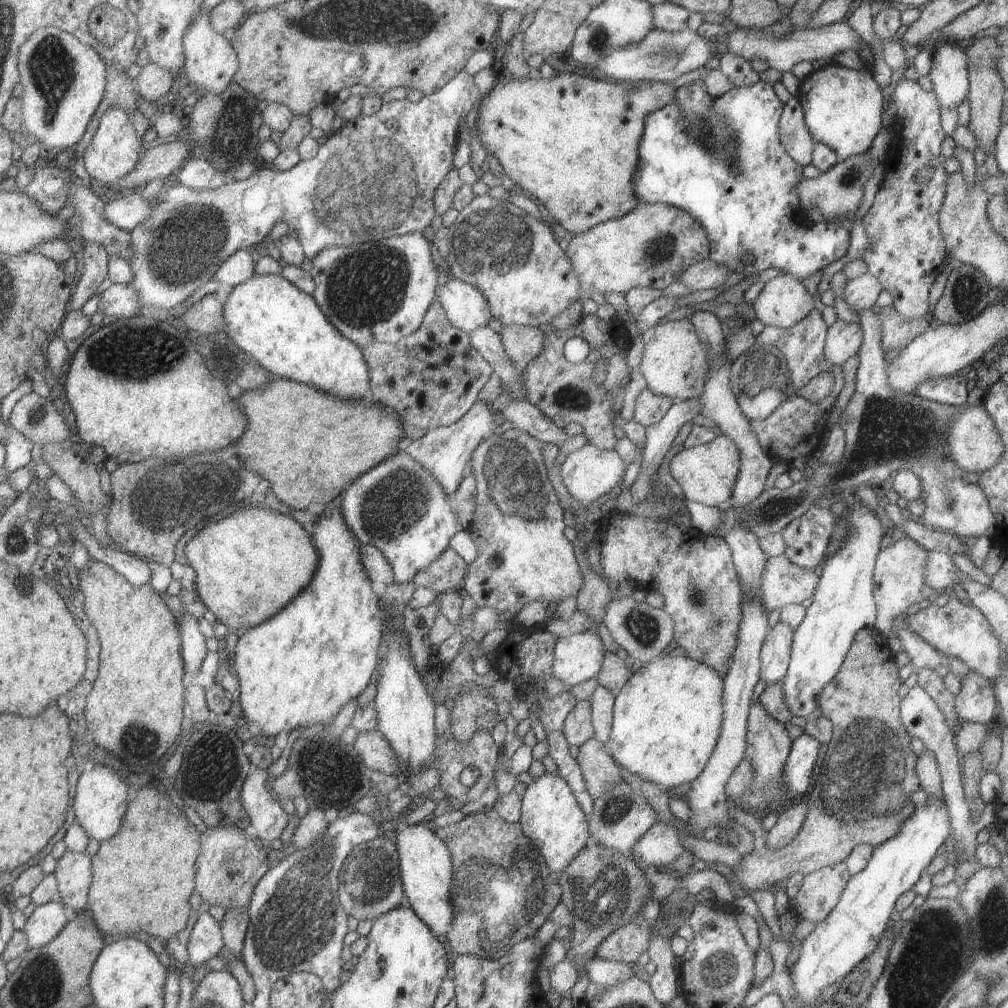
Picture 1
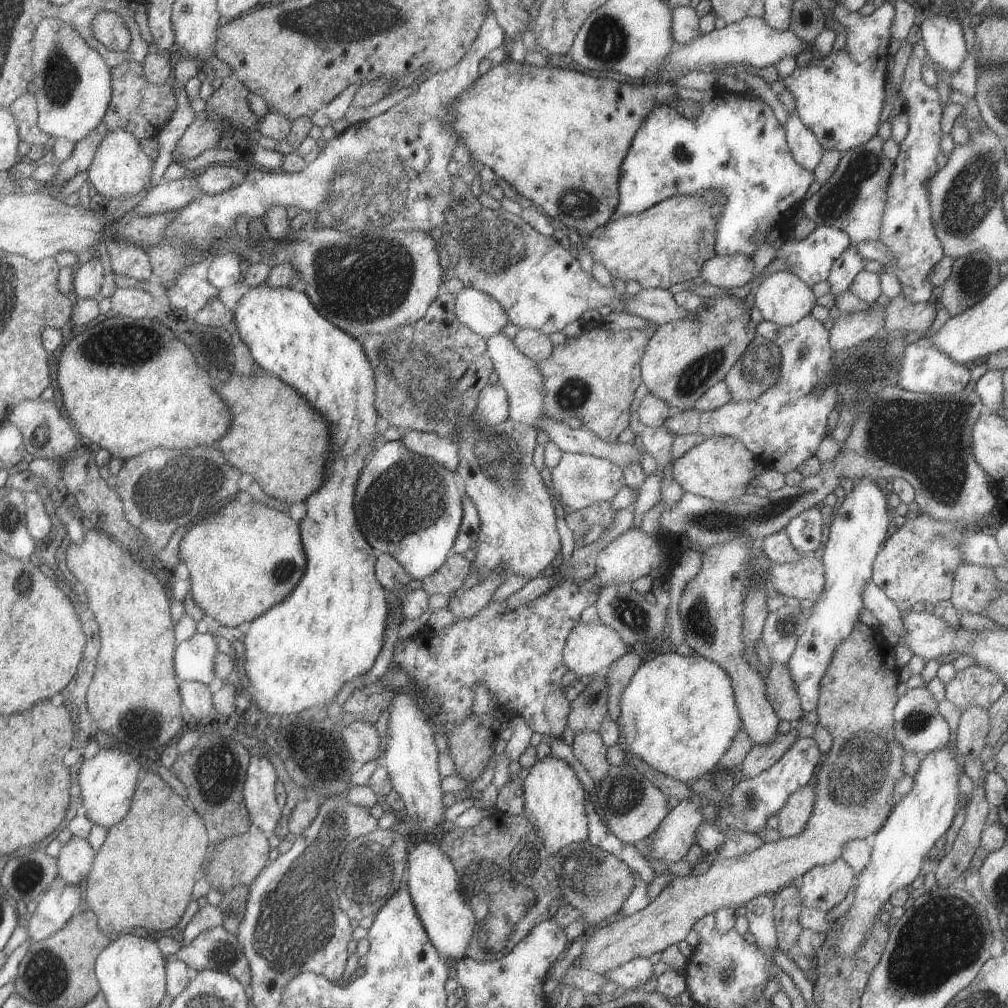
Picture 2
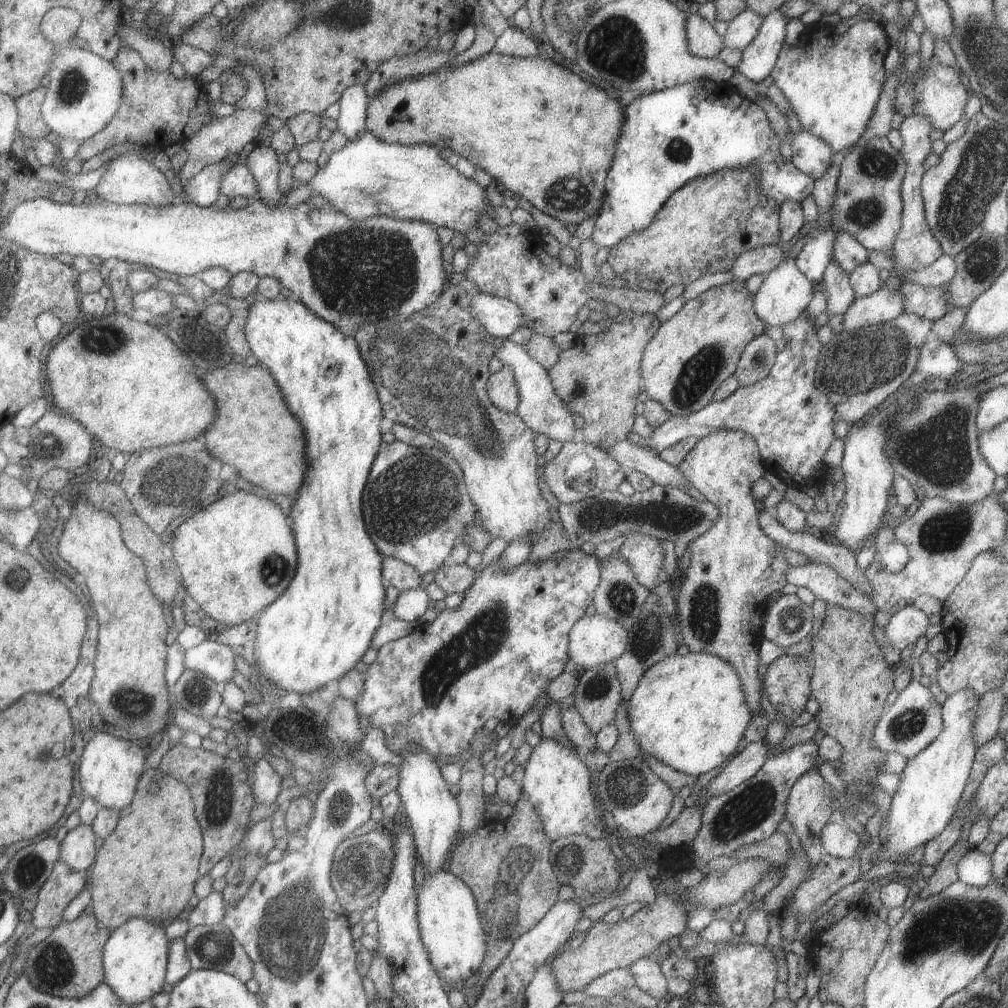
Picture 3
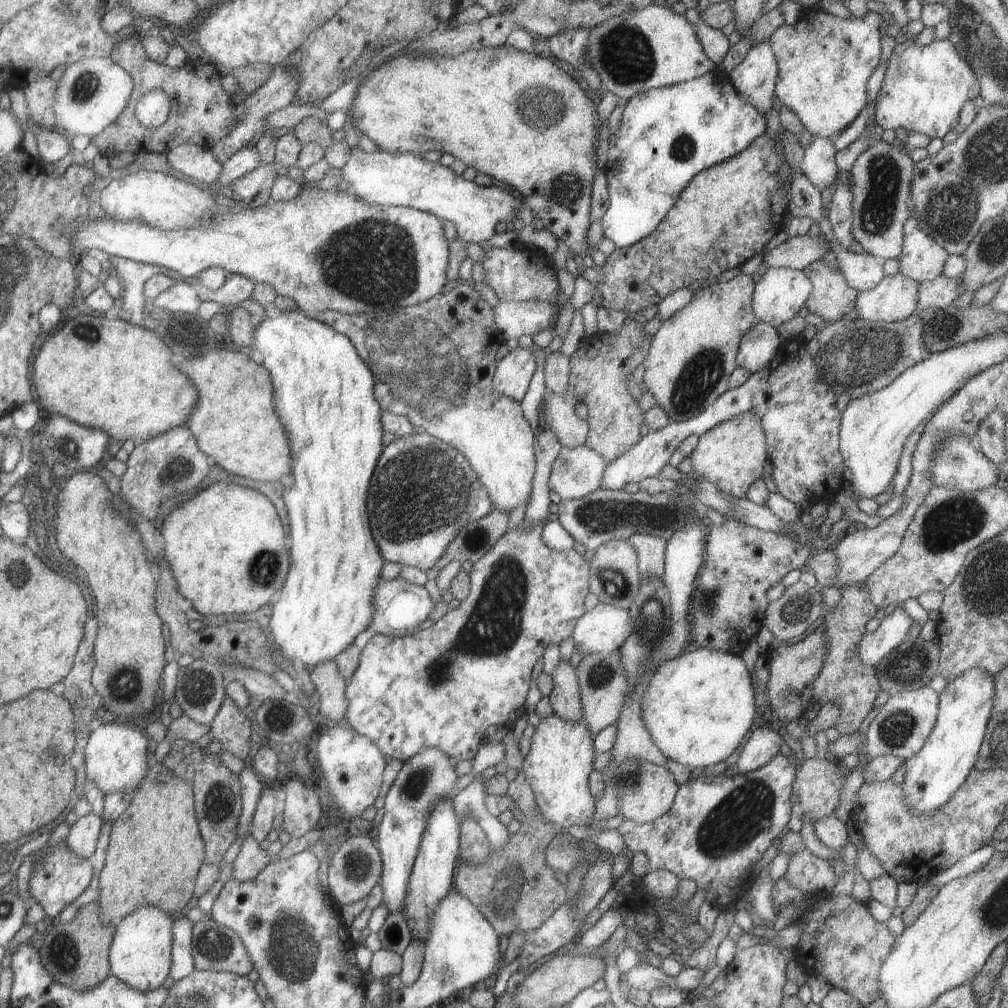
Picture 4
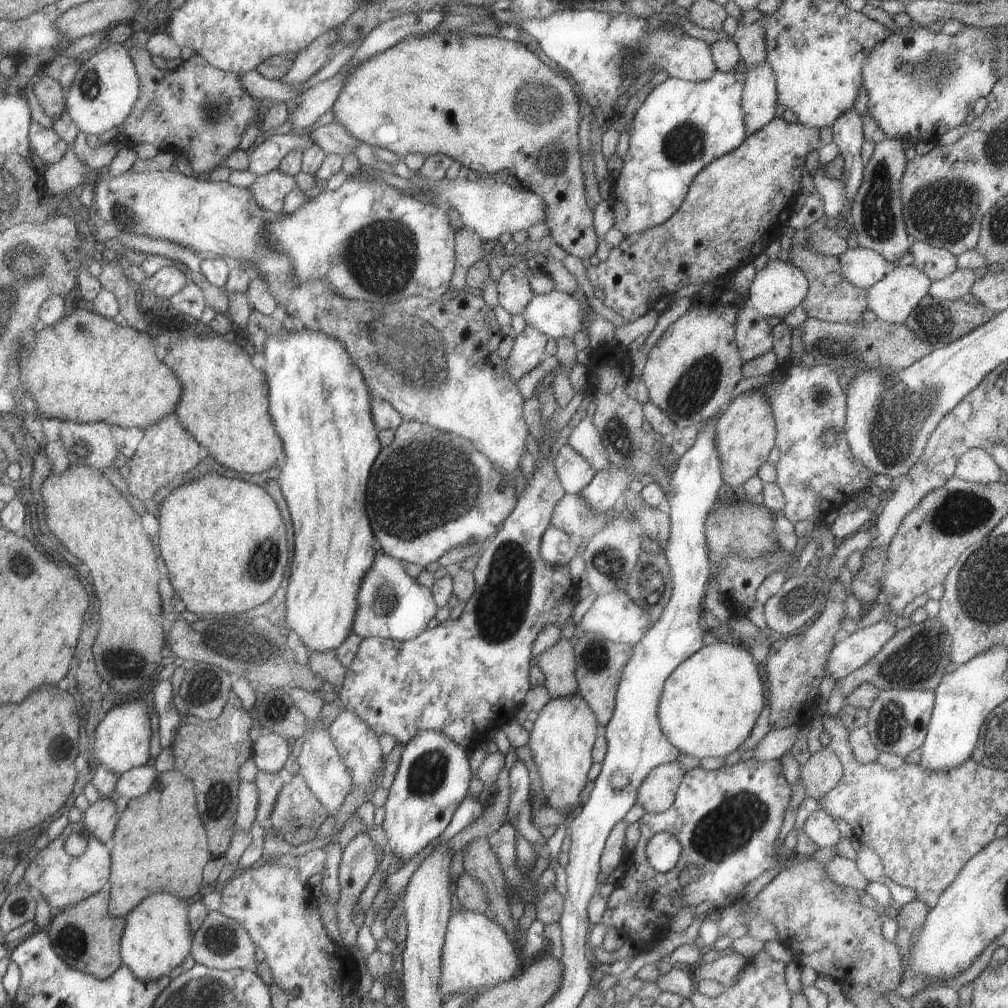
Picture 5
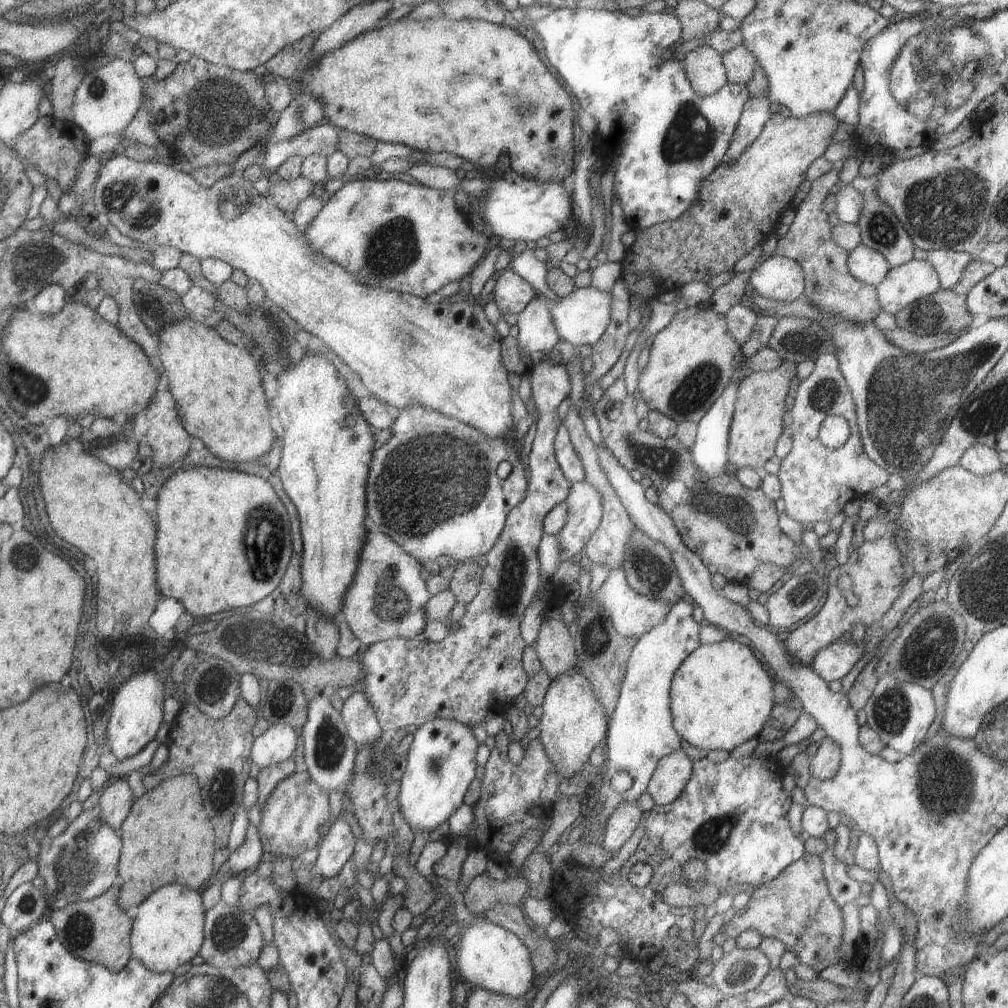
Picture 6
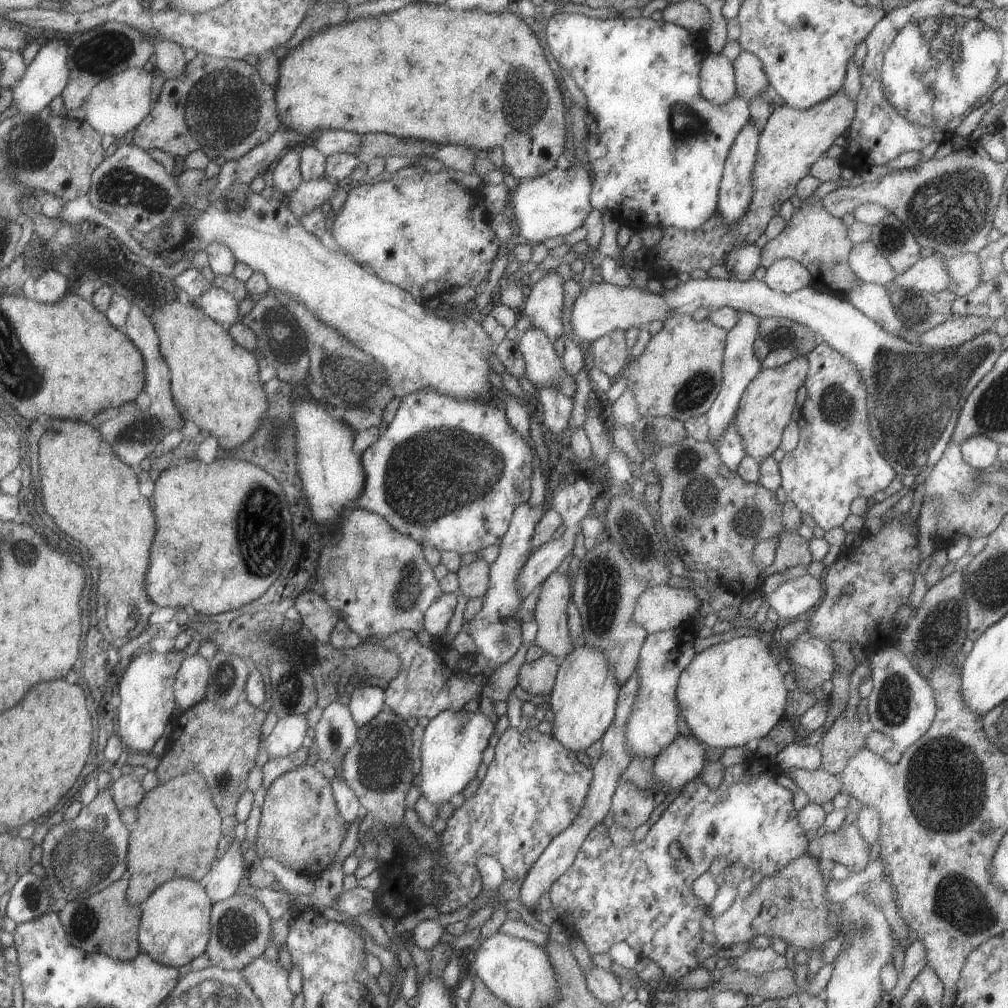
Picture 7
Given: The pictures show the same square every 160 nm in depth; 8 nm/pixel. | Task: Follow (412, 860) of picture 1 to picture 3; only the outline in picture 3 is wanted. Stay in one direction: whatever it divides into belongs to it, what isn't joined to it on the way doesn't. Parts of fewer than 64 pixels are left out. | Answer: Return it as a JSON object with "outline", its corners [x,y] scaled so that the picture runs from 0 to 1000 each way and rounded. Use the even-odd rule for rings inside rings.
{"outline":[[[442,861],[429,868],[422,868],[413,890],[416,929],[427,957],[439,979],[455,979],[457,973],[475,962],[482,943],[482,927],[469,886]]]}

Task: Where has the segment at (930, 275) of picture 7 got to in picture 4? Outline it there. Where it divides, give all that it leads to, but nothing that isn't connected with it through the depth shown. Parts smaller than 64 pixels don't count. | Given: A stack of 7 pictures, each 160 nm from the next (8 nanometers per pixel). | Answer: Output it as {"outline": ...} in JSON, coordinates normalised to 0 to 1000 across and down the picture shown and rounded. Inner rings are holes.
{"outline":[[[896,272],[878,274],[866,288],[852,289],[848,312],[858,318],[887,319],[900,315],[910,307],[911,281]]]}

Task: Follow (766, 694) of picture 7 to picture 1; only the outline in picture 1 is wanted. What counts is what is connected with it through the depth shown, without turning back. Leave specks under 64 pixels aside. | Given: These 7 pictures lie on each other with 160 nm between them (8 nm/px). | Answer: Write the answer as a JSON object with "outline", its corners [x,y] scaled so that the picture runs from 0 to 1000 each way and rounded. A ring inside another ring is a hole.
{"outline":[[[650,651],[628,669],[609,691],[607,718],[601,737],[609,756],[639,775],[652,778],[659,784],[686,777],[703,755],[713,732],[717,710],[717,673],[697,657],[678,652]]]}

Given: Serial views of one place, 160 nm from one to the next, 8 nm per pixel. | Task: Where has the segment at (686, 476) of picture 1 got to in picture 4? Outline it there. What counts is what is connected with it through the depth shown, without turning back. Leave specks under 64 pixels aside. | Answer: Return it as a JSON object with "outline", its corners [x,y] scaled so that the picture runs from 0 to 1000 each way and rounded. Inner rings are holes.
{"outline":[[[737,409],[692,434],[691,441],[684,452],[686,469],[691,470],[691,475],[711,482],[711,486],[725,490],[727,494],[739,494],[743,482],[756,472],[757,459],[762,455],[759,444],[753,415],[747,413],[747,409]],[[717,512],[715,522],[702,520],[699,530],[698,556],[688,577],[688,589],[684,601],[685,633],[693,643],[715,645],[734,651],[742,637],[750,633],[751,627],[755,625],[759,605],[763,599],[760,593],[762,583],[775,577],[782,567],[789,564],[798,565],[799,558],[803,556],[803,552],[806,552],[807,547],[797,542],[795,536],[789,538],[786,532],[781,534],[775,530],[755,527],[721,512]]]}

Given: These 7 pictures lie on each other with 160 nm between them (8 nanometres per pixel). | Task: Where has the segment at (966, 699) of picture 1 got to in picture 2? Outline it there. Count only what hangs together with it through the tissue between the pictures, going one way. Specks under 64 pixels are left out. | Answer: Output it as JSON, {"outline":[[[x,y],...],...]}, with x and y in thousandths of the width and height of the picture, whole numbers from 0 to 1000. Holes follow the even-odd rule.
{"outline":[[[963,658],[955,665],[946,667],[945,673],[937,679],[937,693],[946,698],[954,706],[959,700],[974,700],[980,703],[996,686],[997,681],[989,668],[969,658]]]}

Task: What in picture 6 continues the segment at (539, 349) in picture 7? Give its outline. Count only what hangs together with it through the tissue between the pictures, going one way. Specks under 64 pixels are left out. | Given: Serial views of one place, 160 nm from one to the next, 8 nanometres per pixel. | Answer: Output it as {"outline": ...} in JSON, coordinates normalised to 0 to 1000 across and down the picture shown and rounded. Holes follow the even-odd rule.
{"outline":[[[535,350],[529,353],[528,364],[523,367],[526,371],[526,393],[534,408],[524,437],[526,447],[521,460],[523,488],[521,494],[503,509],[495,534],[487,546],[482,548],[475,587],[467,597],[461,599],[462,604],[454,617],[454,624],[444,624],[443,631],[437,637],[390,632],[360,642],[355,650],[361,661],[359,675],[364,678],[361,688],[379,725],[418,720],[425,714],[435,712],[451,713],[468,722],[471,717],[479,716],[486,704],[501,706],[505,701],[516,698],[517,688],[525,672],[518,662],[518,647],[523,639],[516,628],[516,617],[522,601],[531,590],[543,597],[538,589],[541,581],[536,581],[536,558],[532,547],[540,529],[538,518],[543,508],[559,498],[565,489],[565,478],[559,472],[550,451],[550,435],[558,417],[558,411],[554,411],[553,406],[557,405],[556,399],[563,393],[566,380],[560,359],[548,358],[541,352]]]}

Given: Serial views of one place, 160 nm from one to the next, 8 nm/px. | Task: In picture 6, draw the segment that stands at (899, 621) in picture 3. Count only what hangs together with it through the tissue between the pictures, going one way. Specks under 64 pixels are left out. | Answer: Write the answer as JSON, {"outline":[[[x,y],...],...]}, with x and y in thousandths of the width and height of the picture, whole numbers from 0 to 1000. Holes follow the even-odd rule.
{"outline":[[[857,633],[854,640],[847,640],[843,635],[826,636],[808,647],[804,662],[819,678],[825,675],[833,676],[858,645],[861,645],[861,642],[858,640]]]}

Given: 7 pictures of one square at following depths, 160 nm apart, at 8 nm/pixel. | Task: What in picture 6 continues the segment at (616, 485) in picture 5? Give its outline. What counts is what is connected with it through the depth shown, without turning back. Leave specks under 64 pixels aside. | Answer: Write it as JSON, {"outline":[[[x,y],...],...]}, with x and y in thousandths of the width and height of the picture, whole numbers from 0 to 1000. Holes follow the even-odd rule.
{"outline":[[[582,477],[565,479],[564,488],[560,496],[563,504],[560,521],[551,531],[557,558],[566,557],[568,551],[576,548],[594,522],[597,511],[596,493]]]}

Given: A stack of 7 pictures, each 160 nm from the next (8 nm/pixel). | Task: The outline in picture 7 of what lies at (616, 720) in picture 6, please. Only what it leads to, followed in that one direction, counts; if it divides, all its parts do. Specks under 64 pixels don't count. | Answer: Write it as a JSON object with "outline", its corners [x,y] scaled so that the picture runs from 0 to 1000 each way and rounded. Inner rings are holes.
{"outline":[[[683,620],[661,626],[642,629],[635,643],[631,665],[634,674],[633,688],[627,705],[621,714],[620,738],[628,750],[638,750],[646,756],[653,746],[661,741],[674,727],[672,726],[671,681],[676,667],[686,657],[688,644],[686,624]]]}

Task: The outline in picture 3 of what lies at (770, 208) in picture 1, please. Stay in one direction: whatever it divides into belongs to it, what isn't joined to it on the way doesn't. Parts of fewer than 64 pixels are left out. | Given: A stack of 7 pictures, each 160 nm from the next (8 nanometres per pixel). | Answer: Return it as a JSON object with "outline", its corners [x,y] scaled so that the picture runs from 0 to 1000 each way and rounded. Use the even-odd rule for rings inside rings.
{"outline":[[[691,78],[655,90],[648,90],[640,93],[636,92],[624,103],[617,107],[617,114],[618,119],[615,125],[615,130],[613,131],[613,136],[611,137],[611,142],[609,143],[608,157],[606,158],[606,163],[604,164],[599,179],[599,195],[597,196],[597,202],[594,206],[593,215],[589,220],[587,231],[584,234],[584,236],[588,238],[588,241],[591,242],[593,246],[596,246],[597,244],[607,245],[615,238],[618,238],[621,234],[624,234],[624,232],[636,230],[640,224],[642,224],[648,218],[649,212],[658,204],[658,201],[662,198],[662,195],[664,195],[665,192],[668,192],[668,190],[670,190],[670,188],[673,187],[676,187],[676,184],[684,181],[687,177],[701,175],[703,172],[718,167],[733,167],[748,163],[748,166],[752,167],[752,176],[754,177],[753,181],[755,188],[762,195],[769,198],[772,203],[779,197],[788,198],[789,200],[793,201],[802,192],[804,192],[806,187],[808,186],[808,179],[804,175],[801,175],[794,169],[791,169],[785,160],[778,161],[775,153],[773,152],[773,144],[775,140],[769,136],[756,106],[751,104],[749,100],[738,98],[737,94],[733,94],[731,90],[727,91],[727,89],[725,89],[721,83],[718,83],[718,81],[708,82],[707,80],[701,78]],[[804,227],[798,245],[790,255],[790,265],[807,282],[815,278],[815,272],[825,254],[829,228]]]}

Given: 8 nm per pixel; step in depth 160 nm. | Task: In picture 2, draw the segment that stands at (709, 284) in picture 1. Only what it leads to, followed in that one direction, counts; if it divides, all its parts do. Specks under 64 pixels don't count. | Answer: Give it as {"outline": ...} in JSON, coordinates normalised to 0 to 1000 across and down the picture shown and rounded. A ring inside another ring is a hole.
{"outline":[[[707,253],[694,268],[695,278],[705,284],[729,286],[747,279],[747,259],[743,253]]]}

